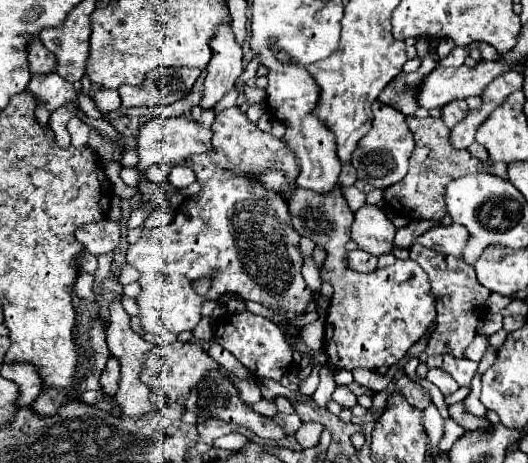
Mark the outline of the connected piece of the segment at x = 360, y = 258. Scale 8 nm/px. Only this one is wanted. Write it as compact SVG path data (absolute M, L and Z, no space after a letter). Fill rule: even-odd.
M349 251L345 255L345 265L357 273L371 273L375 269L377 257L373 255L365 255L365 251Z

